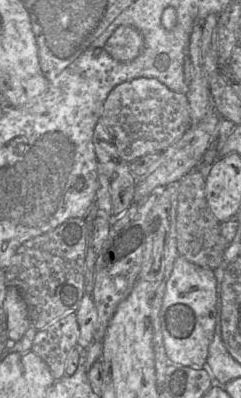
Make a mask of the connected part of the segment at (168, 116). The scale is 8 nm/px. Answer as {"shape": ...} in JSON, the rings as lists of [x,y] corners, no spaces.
{"shape":[[[144,77],[123,82],[109,93],[101,121],[108,128],[120,157],[126,162],[162,153],[178,141],[192,124],[185,93],[172,91],[155,78]]]}

